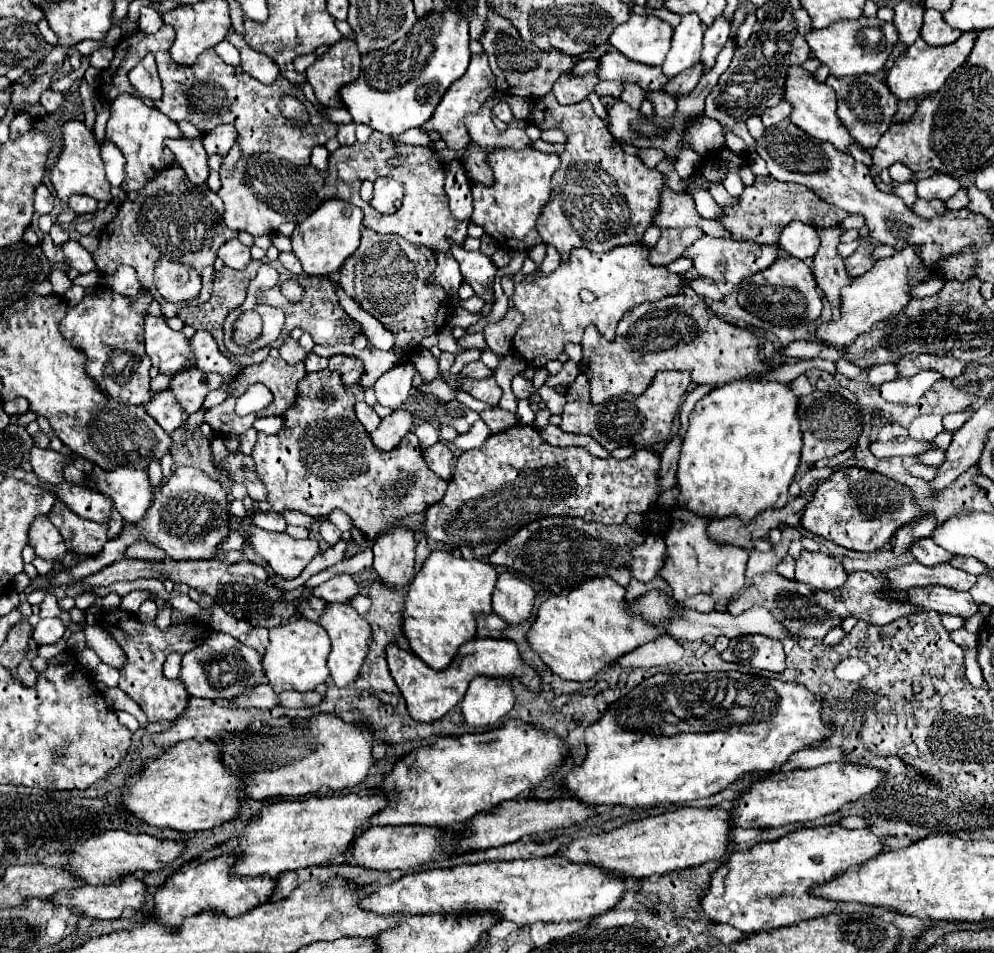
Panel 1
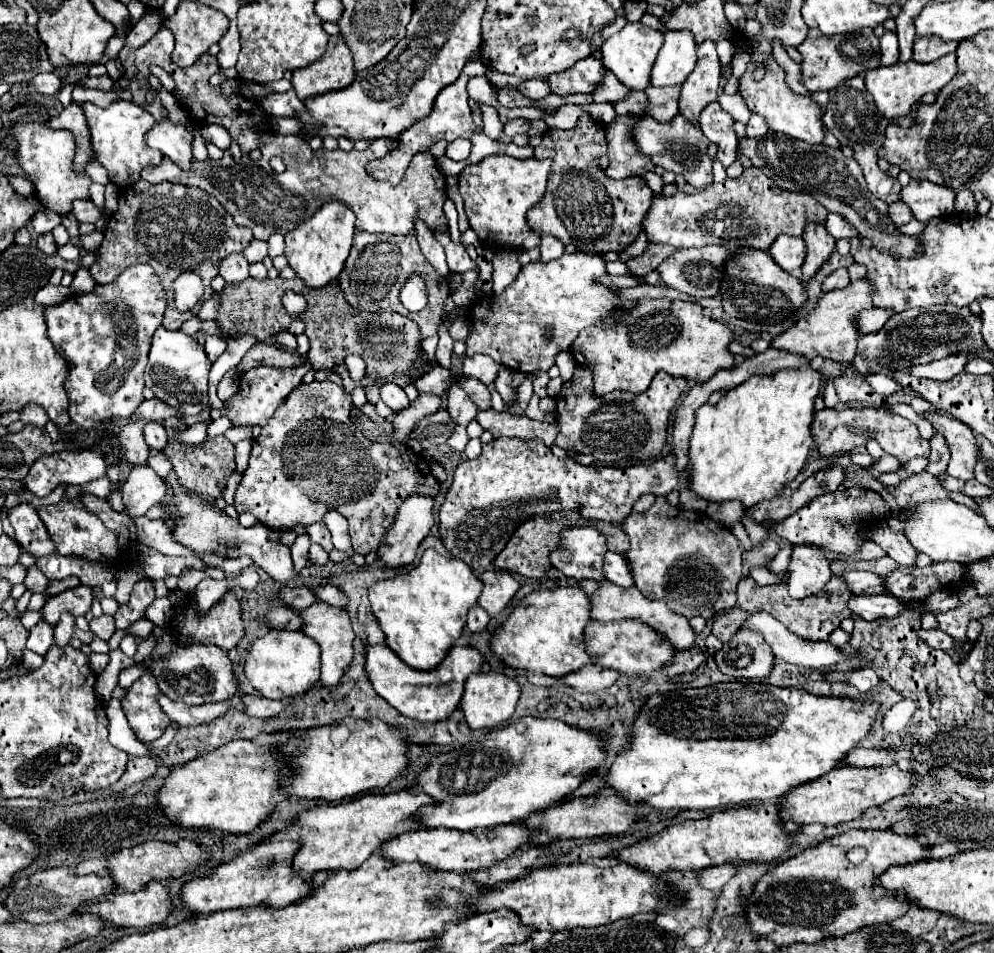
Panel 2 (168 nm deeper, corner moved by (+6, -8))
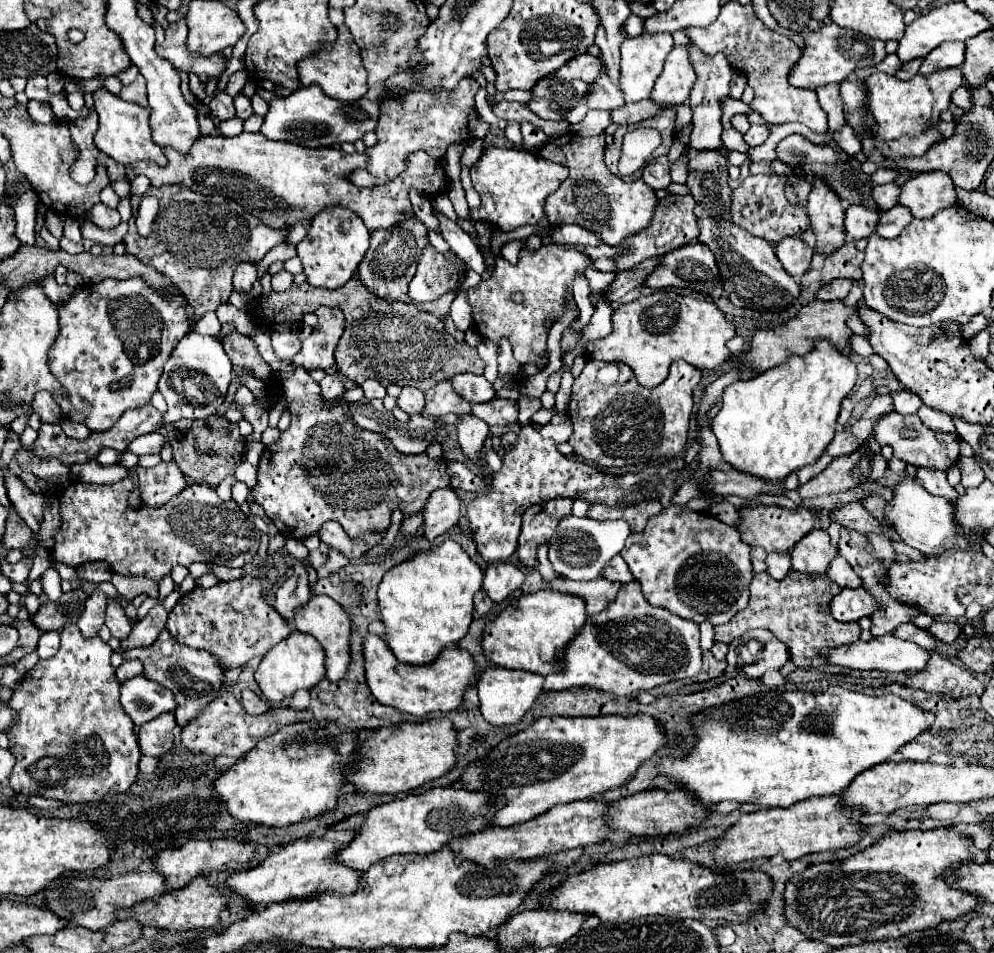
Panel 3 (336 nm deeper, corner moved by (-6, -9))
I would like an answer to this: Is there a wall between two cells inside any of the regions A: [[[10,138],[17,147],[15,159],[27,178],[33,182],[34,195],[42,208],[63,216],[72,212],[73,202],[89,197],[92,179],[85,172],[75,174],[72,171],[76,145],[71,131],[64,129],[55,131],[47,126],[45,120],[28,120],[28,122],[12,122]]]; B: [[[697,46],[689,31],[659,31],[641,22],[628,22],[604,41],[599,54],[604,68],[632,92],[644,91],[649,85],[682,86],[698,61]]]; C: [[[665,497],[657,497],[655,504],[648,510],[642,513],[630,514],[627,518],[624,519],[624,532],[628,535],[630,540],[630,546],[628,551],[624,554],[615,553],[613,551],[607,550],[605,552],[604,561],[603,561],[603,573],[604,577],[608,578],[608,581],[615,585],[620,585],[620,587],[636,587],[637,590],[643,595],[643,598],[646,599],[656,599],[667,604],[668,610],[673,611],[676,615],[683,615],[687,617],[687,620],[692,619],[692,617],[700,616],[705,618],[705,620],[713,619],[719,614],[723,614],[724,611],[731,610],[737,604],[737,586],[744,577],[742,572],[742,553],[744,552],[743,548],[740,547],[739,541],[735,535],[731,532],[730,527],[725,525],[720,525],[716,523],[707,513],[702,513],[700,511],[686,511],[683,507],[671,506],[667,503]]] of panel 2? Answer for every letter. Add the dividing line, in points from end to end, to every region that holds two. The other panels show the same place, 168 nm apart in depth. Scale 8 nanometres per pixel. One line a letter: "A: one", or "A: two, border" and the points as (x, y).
A: one
B: two, border (663, 31), (662, 44), (649, 71), (648, 82), (650, 84)
C: two, border (624, 554), (630, 570), (634, 585)

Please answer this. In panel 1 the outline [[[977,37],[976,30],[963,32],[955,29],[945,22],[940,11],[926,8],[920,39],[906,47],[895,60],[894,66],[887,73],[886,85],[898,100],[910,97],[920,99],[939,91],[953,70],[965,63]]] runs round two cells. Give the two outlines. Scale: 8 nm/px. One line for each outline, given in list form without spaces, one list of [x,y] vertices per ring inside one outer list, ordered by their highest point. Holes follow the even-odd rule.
[[[926,8],[920,38],[929,45],[943,46],[957,41],[963,31],[951,27],[937,9]]]
[[[976,30],[964,31],[957,41],[943,46],[929,45],[921,38],[915,40],[915,43],[906,47],[895,60],[894,66],[887,73],[886,85],[898,100],[910,99],[910,97],[920,99],[939,91],[953,70],[965,63],[977,37]]]

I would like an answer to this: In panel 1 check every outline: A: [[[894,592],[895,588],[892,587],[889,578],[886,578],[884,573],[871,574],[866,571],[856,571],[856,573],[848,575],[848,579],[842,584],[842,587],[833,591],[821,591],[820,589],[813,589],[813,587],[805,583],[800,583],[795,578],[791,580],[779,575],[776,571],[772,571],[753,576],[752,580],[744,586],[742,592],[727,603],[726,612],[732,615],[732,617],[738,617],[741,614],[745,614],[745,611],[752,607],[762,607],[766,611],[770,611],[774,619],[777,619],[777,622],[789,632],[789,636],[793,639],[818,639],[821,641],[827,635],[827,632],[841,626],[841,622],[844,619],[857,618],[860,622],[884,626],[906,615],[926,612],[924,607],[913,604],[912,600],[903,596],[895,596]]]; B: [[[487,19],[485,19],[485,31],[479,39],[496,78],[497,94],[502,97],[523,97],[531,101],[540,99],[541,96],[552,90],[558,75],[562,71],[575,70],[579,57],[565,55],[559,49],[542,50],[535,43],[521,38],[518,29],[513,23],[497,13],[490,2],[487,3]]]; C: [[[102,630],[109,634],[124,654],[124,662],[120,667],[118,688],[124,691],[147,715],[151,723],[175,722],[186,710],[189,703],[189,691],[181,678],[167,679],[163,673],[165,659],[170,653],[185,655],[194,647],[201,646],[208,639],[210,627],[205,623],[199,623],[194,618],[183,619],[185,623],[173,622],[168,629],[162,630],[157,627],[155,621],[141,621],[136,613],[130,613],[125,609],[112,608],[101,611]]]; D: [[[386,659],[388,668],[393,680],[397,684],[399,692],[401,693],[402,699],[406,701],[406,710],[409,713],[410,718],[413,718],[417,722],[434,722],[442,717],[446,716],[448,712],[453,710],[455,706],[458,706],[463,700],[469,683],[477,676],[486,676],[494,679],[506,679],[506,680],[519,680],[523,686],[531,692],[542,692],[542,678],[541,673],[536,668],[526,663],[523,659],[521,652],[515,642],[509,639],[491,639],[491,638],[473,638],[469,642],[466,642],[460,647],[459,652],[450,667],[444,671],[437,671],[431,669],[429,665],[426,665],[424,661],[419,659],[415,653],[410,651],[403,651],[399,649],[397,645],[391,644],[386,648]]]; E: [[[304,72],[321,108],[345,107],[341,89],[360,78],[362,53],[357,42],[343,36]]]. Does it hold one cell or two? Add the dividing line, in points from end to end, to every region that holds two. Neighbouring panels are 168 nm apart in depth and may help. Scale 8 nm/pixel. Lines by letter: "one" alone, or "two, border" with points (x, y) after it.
A: one
B: one
C: one
D: one
E: one

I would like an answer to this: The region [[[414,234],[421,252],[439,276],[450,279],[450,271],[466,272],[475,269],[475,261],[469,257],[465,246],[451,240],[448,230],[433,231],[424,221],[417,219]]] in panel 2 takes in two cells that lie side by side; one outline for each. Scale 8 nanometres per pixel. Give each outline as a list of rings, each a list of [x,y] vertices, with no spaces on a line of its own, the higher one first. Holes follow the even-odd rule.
[[[417,219],[414,223],[414,234],[421,252],[427,258],[427,261],[431,263],[432,267],[435,267],[439,276],[450,279],[450,269],[447,265],[446,255],[443,247],[437,241],[434,231],[424,221]]]
[[[448,230],[434,231],[434,235],[443,247],[447,265],[451,272],[466,272],[475,269],[475,261],[469,257],[465,246],[461,245],[460,242],[451,240]]]

